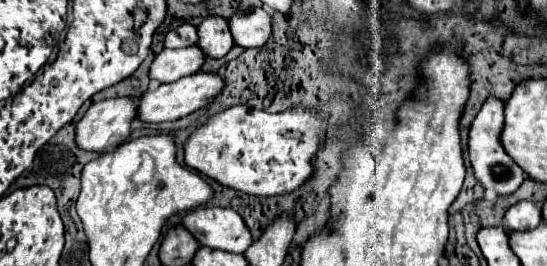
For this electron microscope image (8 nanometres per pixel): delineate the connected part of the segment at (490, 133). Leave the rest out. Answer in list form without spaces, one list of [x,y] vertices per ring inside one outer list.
[[[486,99],[482,103],[482,109],[478,111],[476,119],[470,125],[470,139],[468,139],[468,153],[470,153],[470,163],[474,169],[476,179],[484,189],[492,189],[498,195],[510,195],[514,193],[522,181],[524,181],[524,171],[506,155],[504,147],[500,145],[500,131],[502,131],[502,119],[504,119],[504,103],[500,99]]]

